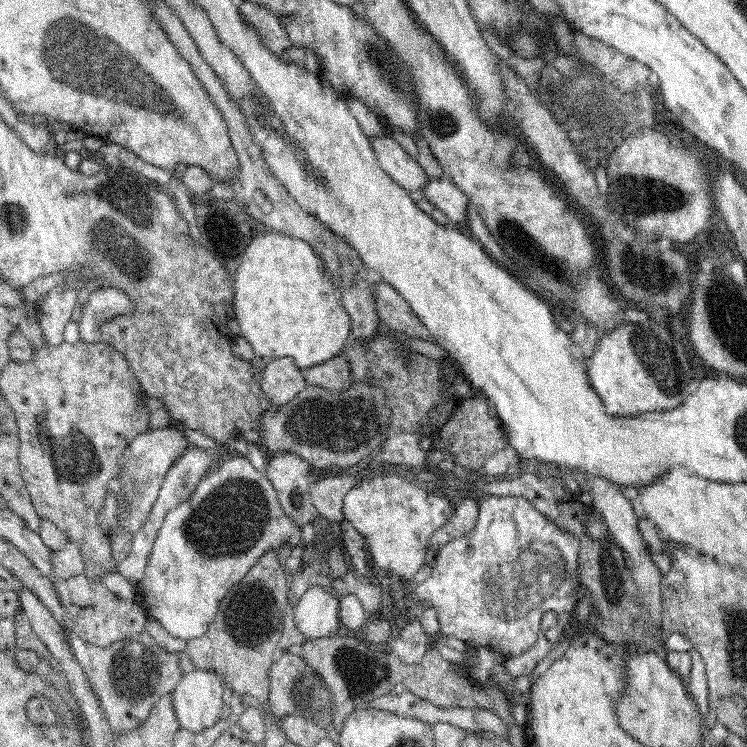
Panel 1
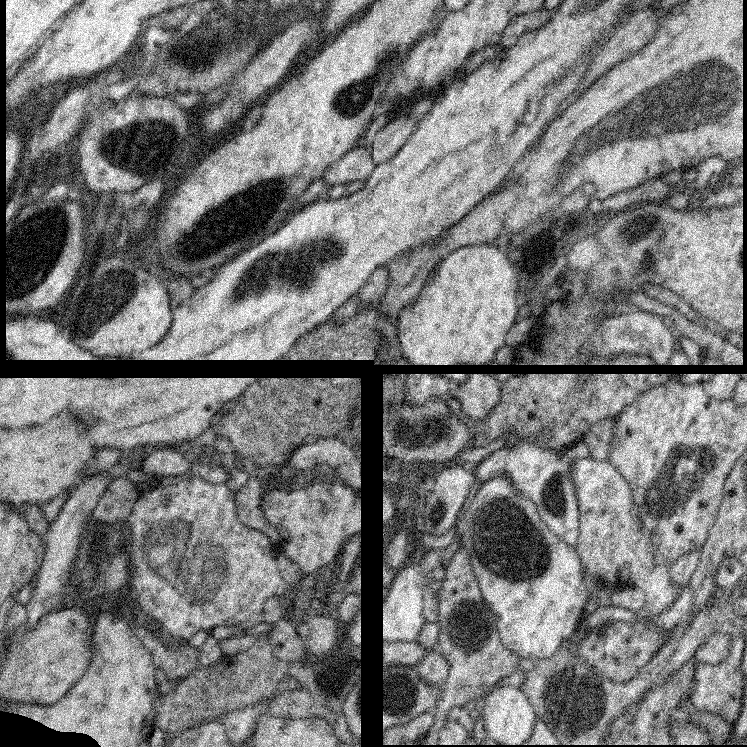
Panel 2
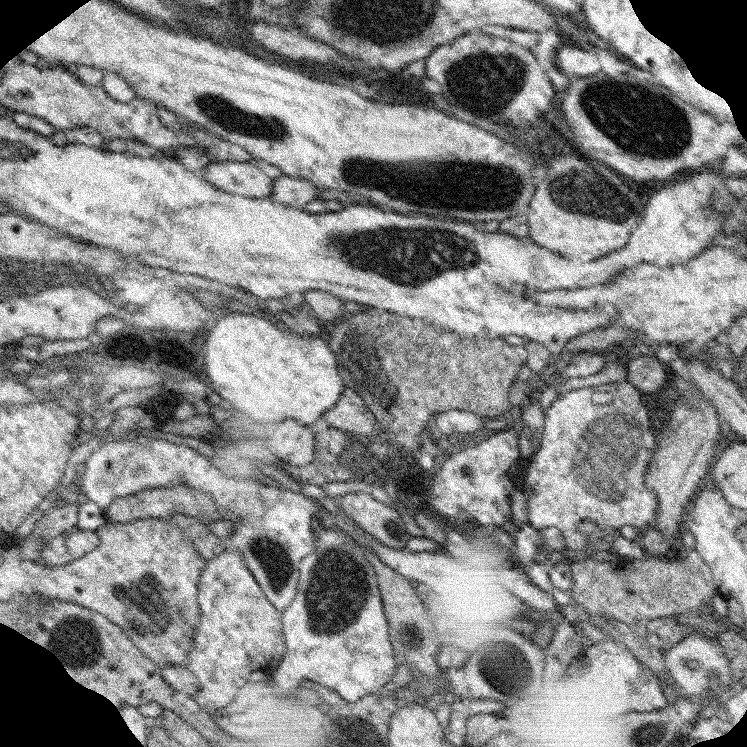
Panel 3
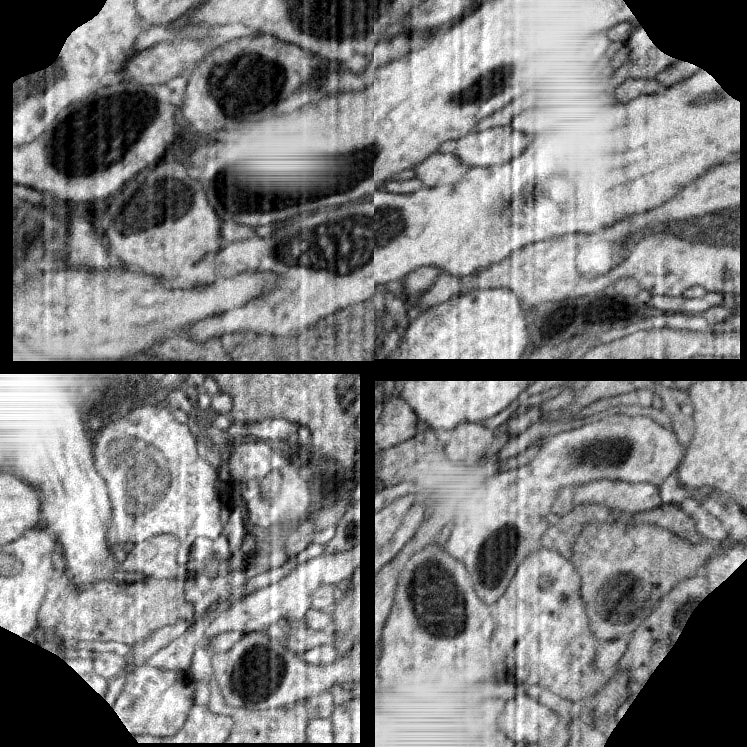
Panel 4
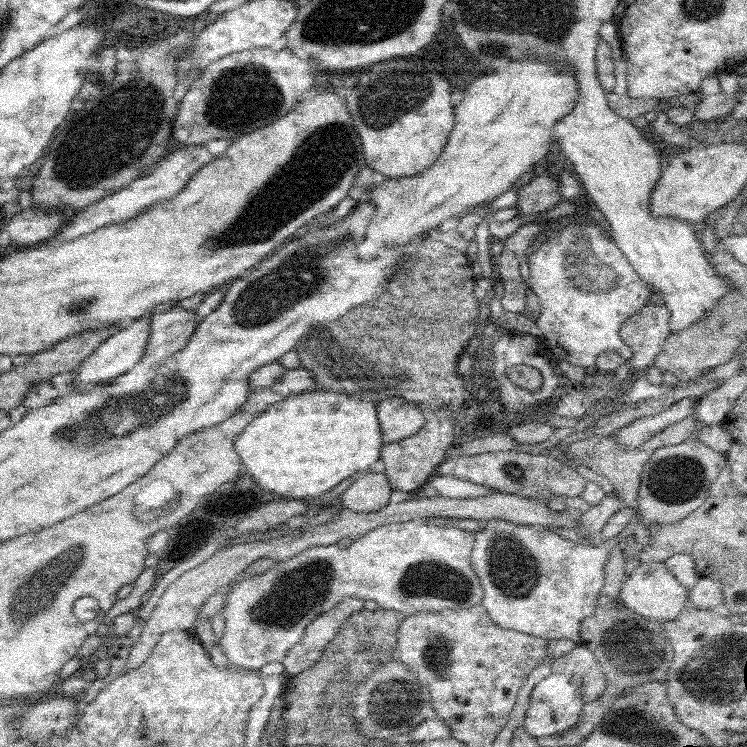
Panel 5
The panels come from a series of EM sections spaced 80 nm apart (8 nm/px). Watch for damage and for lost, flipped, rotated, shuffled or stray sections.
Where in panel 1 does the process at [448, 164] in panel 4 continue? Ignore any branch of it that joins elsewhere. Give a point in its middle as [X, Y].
[449, 200]

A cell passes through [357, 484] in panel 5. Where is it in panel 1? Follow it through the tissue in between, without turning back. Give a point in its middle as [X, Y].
[281, 381]

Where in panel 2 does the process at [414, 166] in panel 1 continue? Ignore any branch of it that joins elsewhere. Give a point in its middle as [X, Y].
[383, 146]

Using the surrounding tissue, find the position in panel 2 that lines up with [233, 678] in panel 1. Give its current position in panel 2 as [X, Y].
[477, 693]

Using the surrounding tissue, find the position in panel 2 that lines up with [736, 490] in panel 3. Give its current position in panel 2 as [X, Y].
[89, 647]

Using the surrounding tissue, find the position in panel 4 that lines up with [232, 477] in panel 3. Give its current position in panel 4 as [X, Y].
[525, 469]

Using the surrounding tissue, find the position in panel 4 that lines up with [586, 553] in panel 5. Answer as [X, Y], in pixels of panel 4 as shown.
[385, 658]

